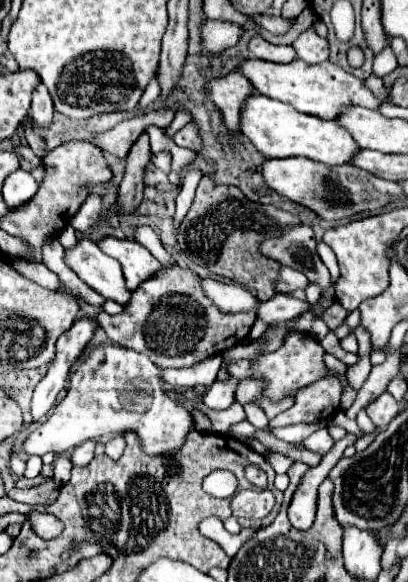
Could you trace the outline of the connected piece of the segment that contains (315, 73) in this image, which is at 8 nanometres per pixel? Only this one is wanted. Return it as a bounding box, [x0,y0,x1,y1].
[239,58,391,120]

